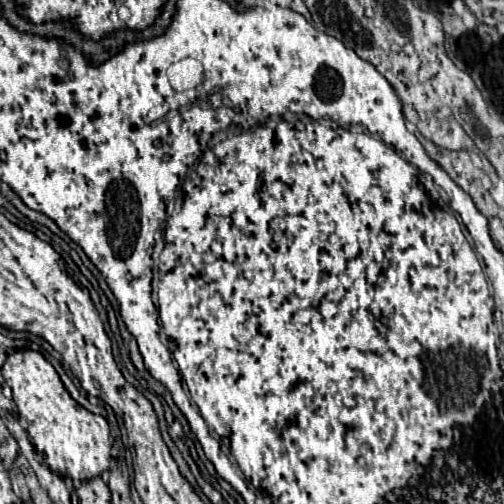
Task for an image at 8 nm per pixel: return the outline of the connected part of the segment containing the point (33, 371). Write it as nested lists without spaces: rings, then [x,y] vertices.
[[[25,350],[9,354],[7,362],[1,366],[1,374],[13,390],[13,402],[35,450],[55,474],[69,476],[75,484],[79,484],[97,478],[109,468],[113,442],[107,420],[79,406],[65,390],[55,368],[39,352]]]

